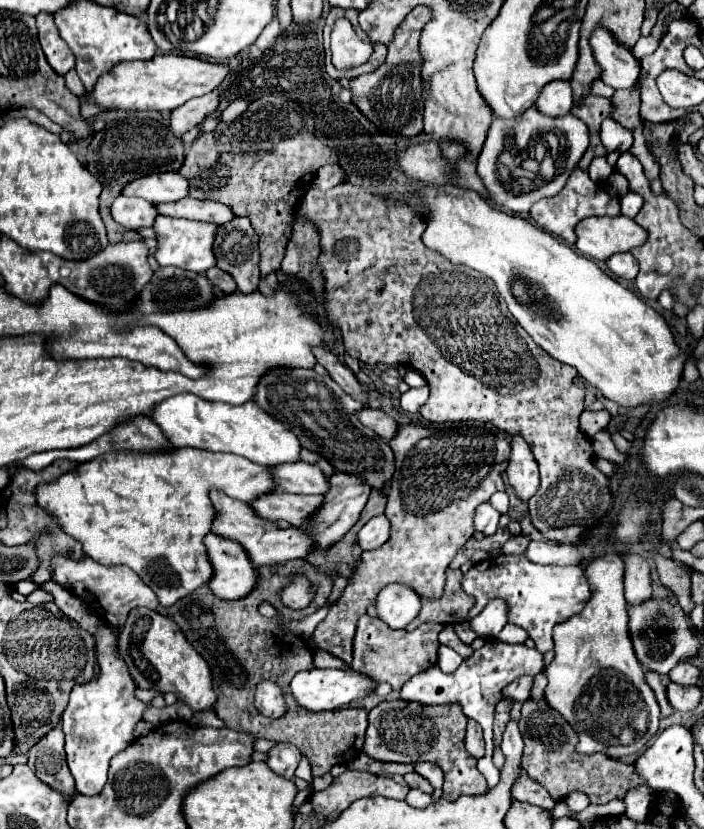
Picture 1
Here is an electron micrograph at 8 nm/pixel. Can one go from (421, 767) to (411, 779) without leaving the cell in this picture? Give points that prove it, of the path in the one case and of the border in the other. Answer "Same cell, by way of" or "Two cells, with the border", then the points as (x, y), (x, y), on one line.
Two cells, with the border (415, 771), (418, 774), (420, 774), (420, 776), (426, 778), (427, 781), (430, 781), (430, 784), (435, 789)

